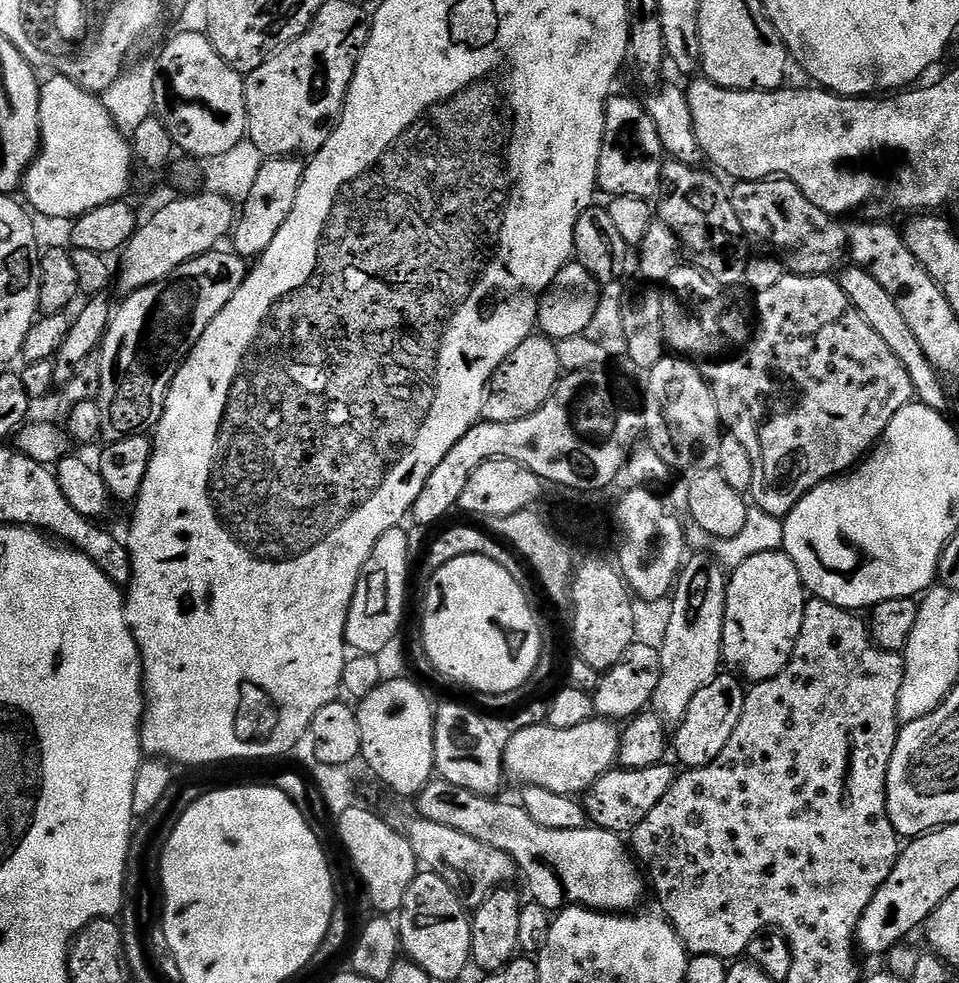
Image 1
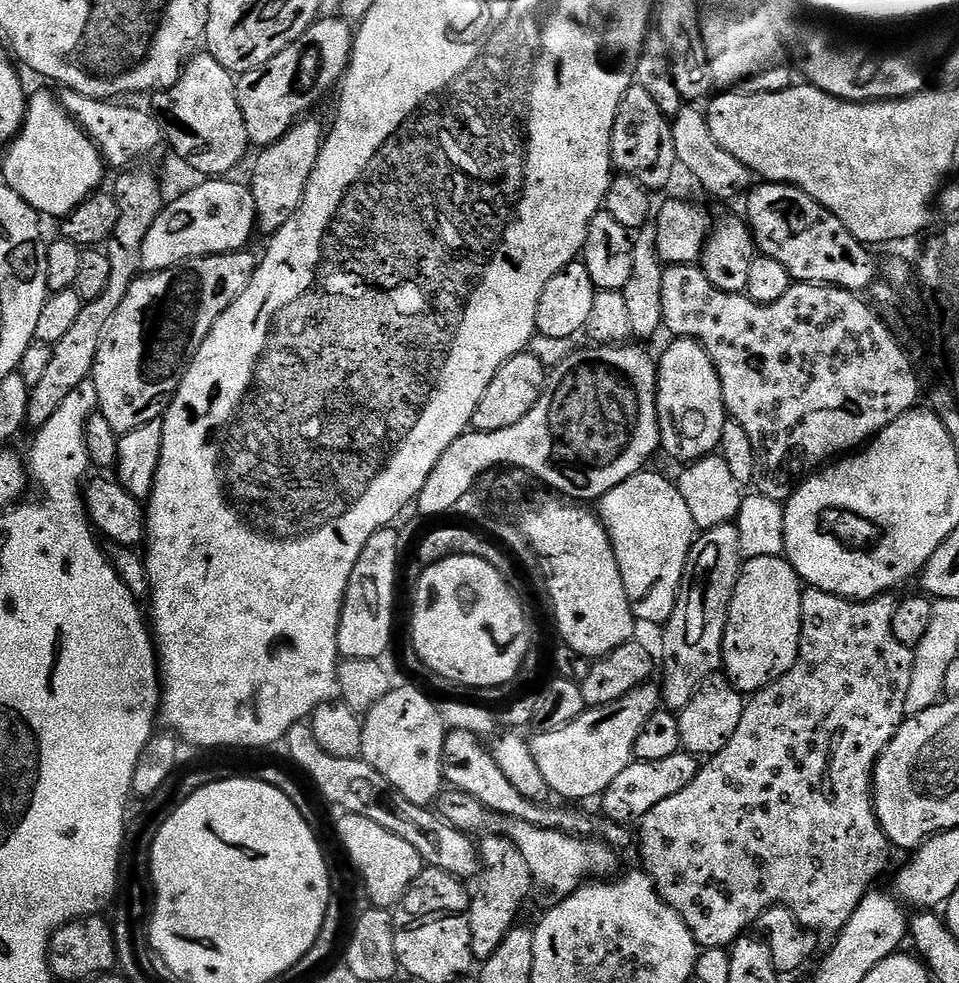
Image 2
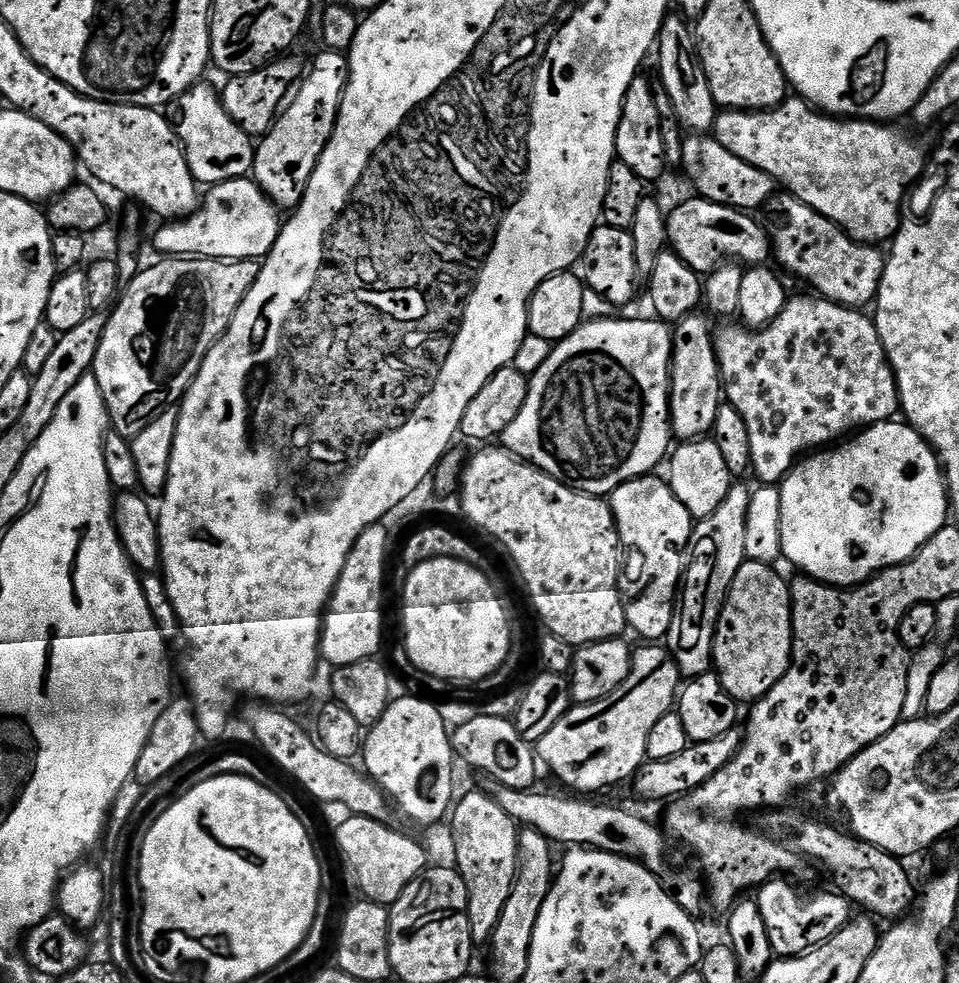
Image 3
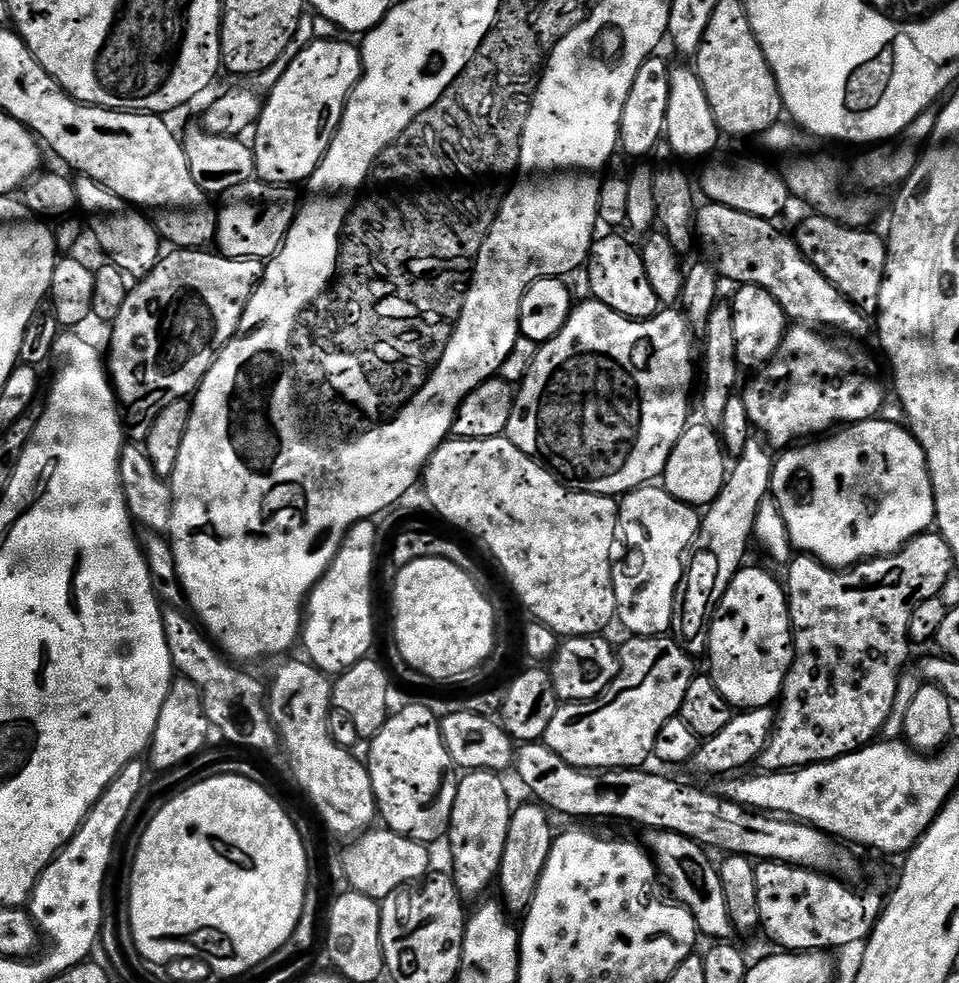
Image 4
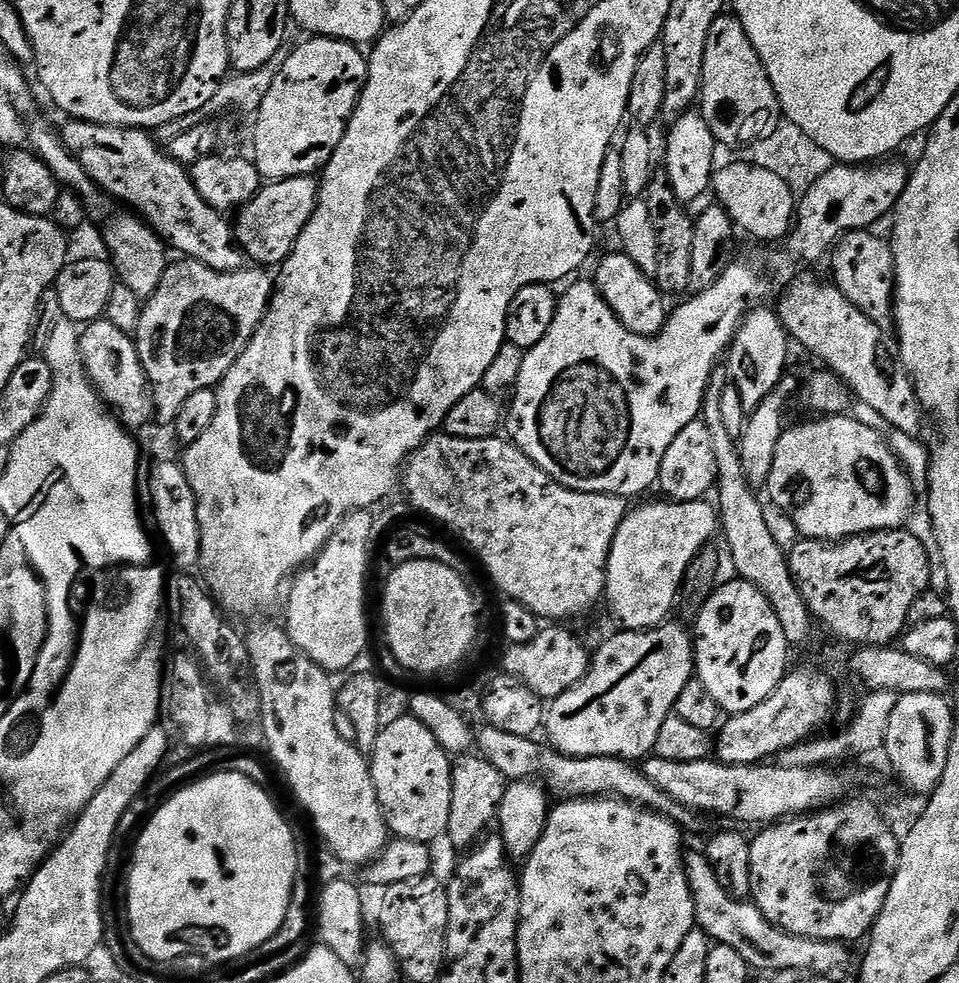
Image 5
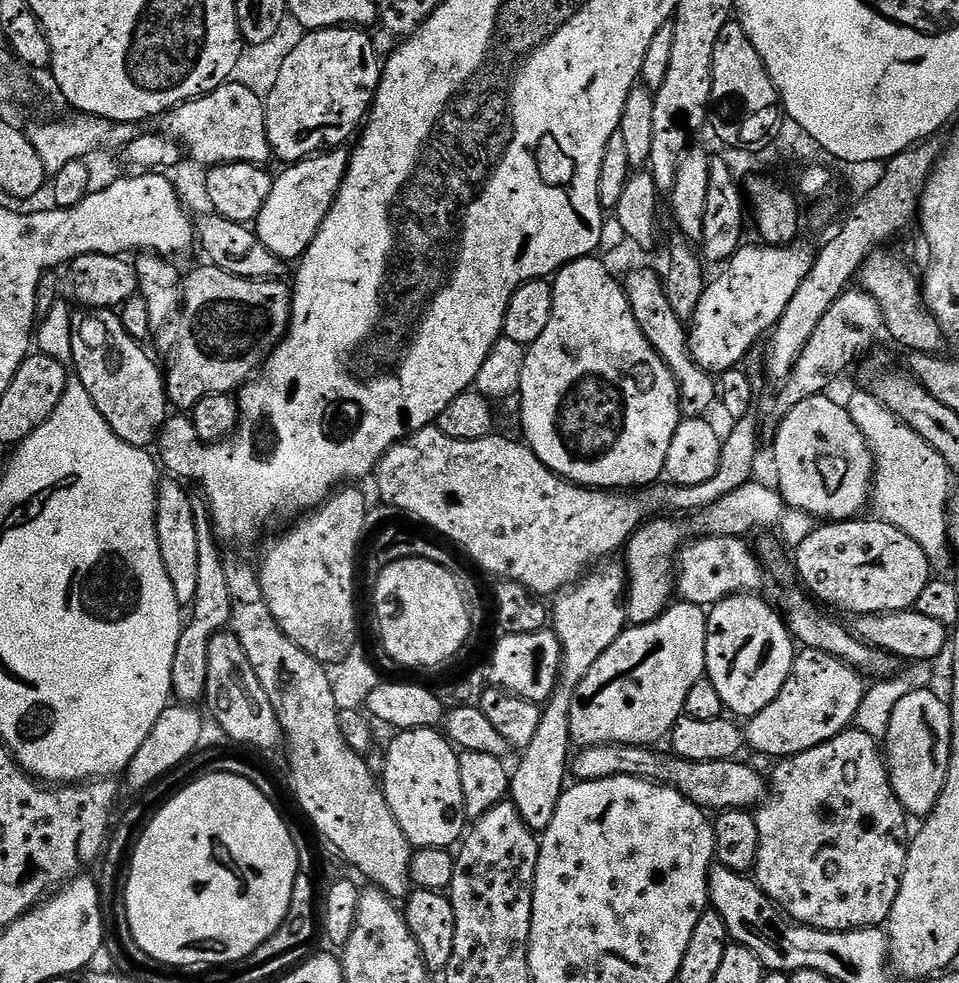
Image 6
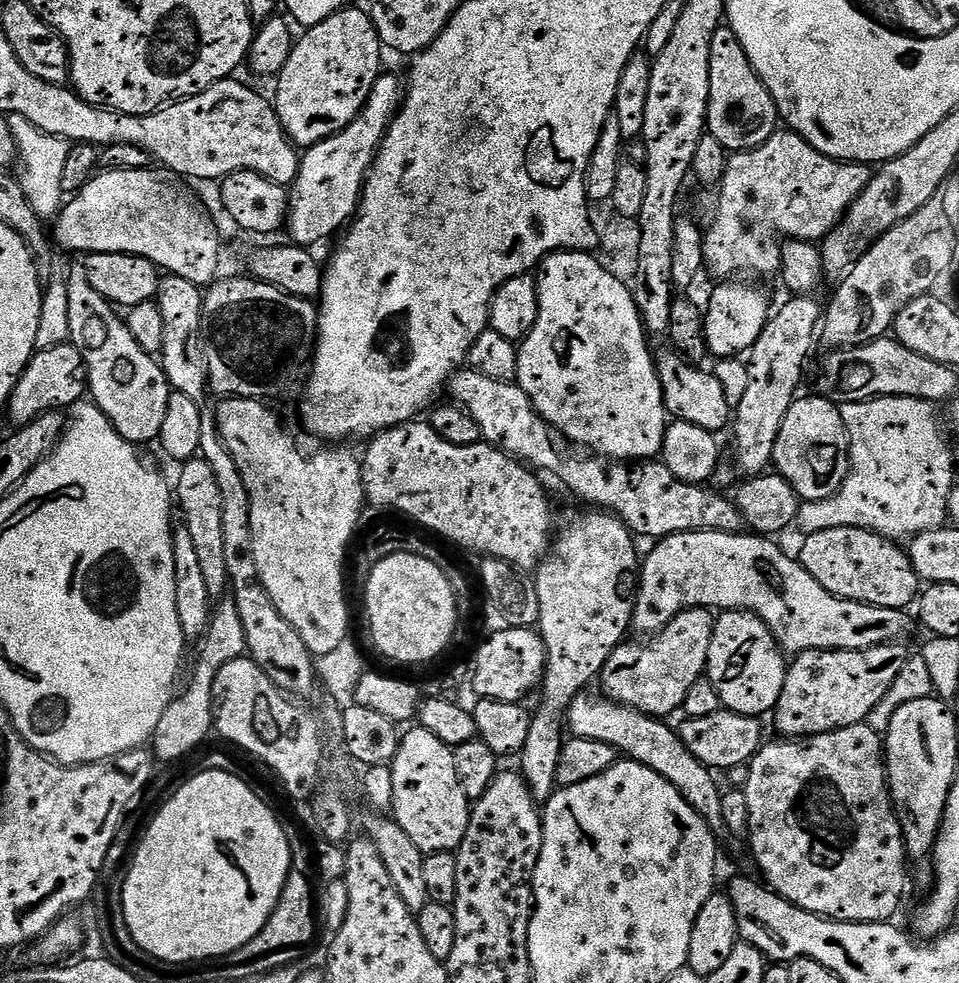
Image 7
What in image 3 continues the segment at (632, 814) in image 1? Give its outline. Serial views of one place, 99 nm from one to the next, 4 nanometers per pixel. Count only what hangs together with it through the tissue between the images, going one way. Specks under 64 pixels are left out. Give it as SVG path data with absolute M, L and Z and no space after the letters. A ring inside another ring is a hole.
M735 727L726 730L726 734L718 734L718 738L710 738L710 742L692 744L675 758L648 760L634 777L637 794L644 800L664 800L663 802L671 802L691 794L698 786L714 778L714 774L718 774L718 770L722 770L722 766L726 766L730 758L734 758L734 754L740 748L741 739L741 729Z

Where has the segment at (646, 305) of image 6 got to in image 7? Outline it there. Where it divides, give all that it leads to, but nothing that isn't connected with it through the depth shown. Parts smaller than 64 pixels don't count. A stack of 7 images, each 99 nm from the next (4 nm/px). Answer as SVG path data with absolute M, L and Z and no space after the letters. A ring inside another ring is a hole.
M667 351L655 357L656 373L660 376L667 415L694 426L702 426L702 430L713 434L720 434L723 428L725 431L730 424L730 409L718 378L711 371L703 372L700 366L685 360L679 352Z

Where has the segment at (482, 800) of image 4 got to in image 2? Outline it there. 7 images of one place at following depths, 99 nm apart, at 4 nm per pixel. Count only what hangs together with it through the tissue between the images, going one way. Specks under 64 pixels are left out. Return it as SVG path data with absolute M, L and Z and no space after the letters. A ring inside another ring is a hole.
M484 836L478 844L478 871L470 884L468 917L472 959L483 962L502 946L502 938L517 923L524 899L533 891L532 875L518 846L504 836Z

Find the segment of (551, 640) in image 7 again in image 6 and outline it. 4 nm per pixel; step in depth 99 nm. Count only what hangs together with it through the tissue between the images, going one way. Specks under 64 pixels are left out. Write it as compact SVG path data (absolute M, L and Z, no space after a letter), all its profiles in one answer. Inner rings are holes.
M600 562L595 565L587 574L580 577L575 584L560 589L555 593L554 599L550 604L550 628L555 632L560 643L560 676L556 680L556 688L552 696L543 705L538 730L534 733L534 738L519 753L520 761L516 768L510 772L510 799L512 805L522 816L526 826L533 832L540 834L550 826L550 818L554 816L554 810L558 806L561 794L564 793L566 781L564 775L570 772L570 751L573 747L572 735L570 734L570 720L568 711L570 702L586 674L602 658L602 654L623 634L626 625L629 623L628 610L626 607L626 568L623 563L608 564L612 562Z

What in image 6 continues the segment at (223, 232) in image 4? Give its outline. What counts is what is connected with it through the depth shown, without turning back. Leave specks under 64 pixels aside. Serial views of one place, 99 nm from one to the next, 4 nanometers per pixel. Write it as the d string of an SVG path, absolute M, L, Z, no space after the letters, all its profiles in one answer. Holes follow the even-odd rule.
M341 146L331 150L321 151L307 160L299 160L297 164L289 164L281 176L272 181L270 198L262 206L258 218L254 221L256 237L282 262L299 261L305 250L314 242L322 222L326 222L326 214L336 201L338 190L344 181L348 169L350 152Z

